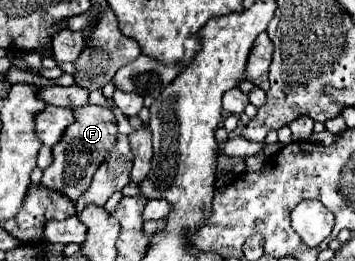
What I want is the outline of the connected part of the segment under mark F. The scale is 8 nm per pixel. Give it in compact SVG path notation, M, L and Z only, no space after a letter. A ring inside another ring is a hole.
M93 104L73 108L73 114L75 122L63 132L61 140L53 146L53 162L47 170L43 170L41 184L47 188L61 190L75 202L87 190L87 184L91 184L95 170L103 164L103 160L109 156L109 150L115 146L117 120L111 110Z

